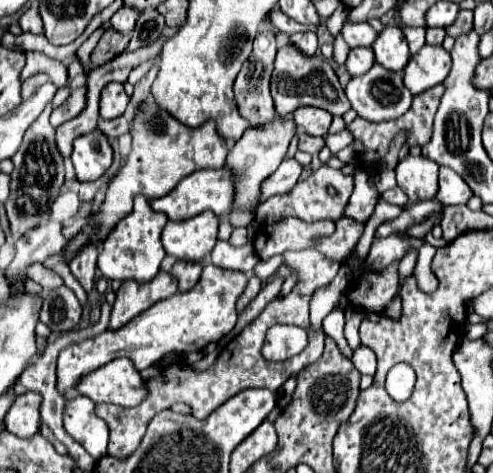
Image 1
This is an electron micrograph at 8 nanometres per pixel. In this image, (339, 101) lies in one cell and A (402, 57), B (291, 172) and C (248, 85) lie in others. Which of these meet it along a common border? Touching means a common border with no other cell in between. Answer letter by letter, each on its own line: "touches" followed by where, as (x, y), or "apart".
A: apart
B: apart
C: touches (270, 81)

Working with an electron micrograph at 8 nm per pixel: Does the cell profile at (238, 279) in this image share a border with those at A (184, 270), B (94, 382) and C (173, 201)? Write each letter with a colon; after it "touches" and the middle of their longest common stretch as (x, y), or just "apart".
A: touches (196, 283)
B: touches (108, 363)
C: apart

